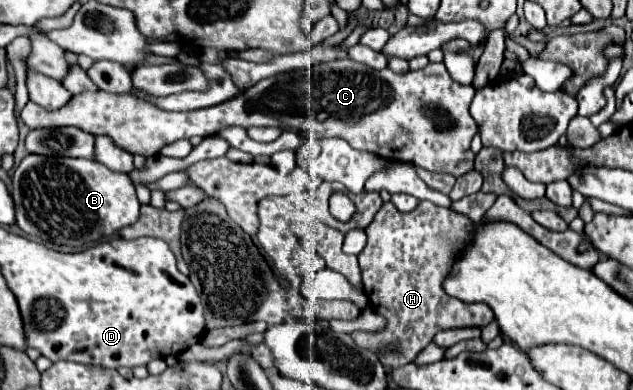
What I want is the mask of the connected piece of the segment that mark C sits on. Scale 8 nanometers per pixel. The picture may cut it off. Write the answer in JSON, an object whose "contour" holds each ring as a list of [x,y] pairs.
{"contour":[[[340,59],[330,61],[328,65],[316,65],[312,69],[304,71],[290,71],[280,73],[268,79],[258,81],[254,87],[244,91],[242,95],[204,109],[194,111],[164,111],[152,103],[146,103],[142,99],[128,95],[114,95],[104,91],[84,91],[78,95],[72,95],[72,99],[56,111],[46,111],[44,107],[38,107],[36,103],[28,101],[22,109],[22,121],[30,129],[40,127],[78,127],[94,137],[106,135],[116,143],[116,147],[126,149],[132,155],[142,157],[154,157],[164,145],[170,145],[178,139],[190,139],[194,135],[210,137],[226,127],[278,127],[282,131],[298,133],[306,139],[346,139],[350,147],[358,151],[370,151],[382,159],[390,161],[404,161],[414,163],[420,169],[432,171],[432,173],[448,173],[454,177],[466,175],[474,169],[474,153],[470,149],[470,143],[474,135],[478,133],[478,123],[470,115],[468,107],[474,99],[474,87],[472,85],[460,85],[456,83],[444,63],[428,63],[424,69],[408,71],[408,73],[394,73],[392,69],[372,69],[364,63],[356,63],[352,59]]]}

